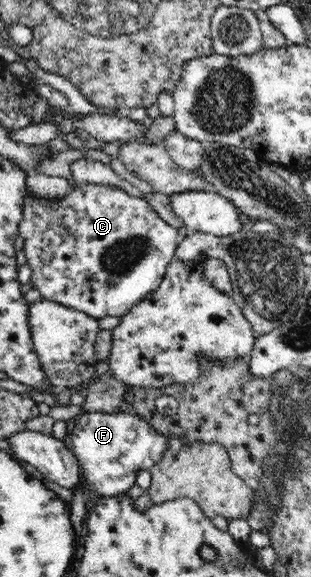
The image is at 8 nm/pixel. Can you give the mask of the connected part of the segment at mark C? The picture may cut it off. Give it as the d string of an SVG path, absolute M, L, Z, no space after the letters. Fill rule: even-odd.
M83 183L71 189L61 199L47 199L27 194L24 218L19 224L24 238L26 264L32 270L29 282L35 284L43 299L85 312L96 319L122 316L137 302L155 292L169 262L176 258L177 229L163 221L145 199L130 196L115 186Z

